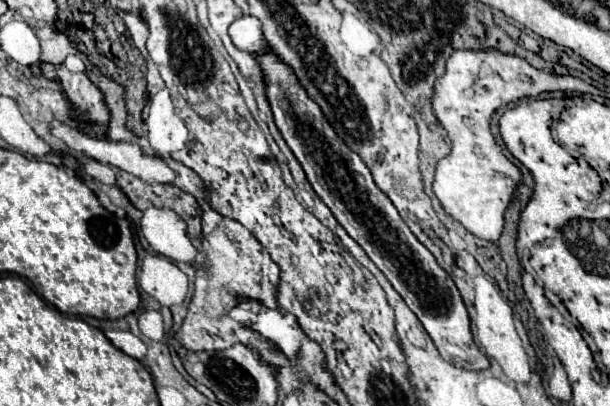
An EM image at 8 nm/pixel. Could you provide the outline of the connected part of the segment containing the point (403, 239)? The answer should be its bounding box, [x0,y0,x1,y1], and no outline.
[229,16,489,370]

